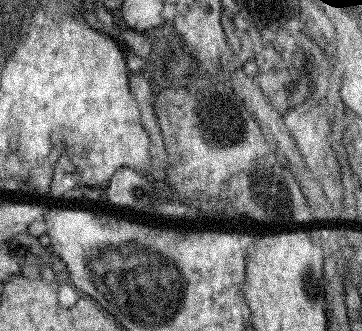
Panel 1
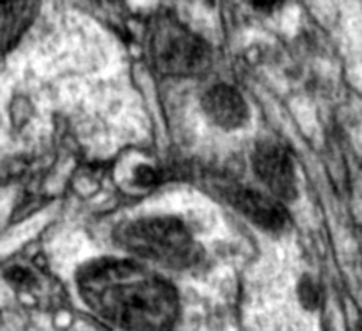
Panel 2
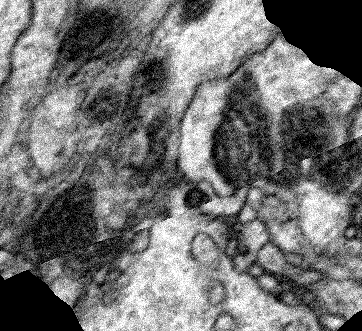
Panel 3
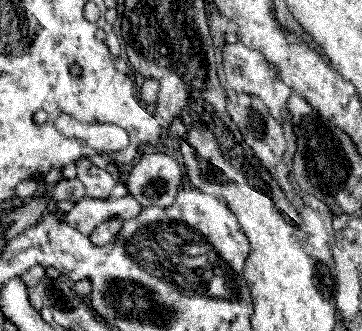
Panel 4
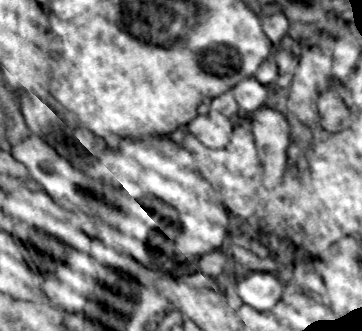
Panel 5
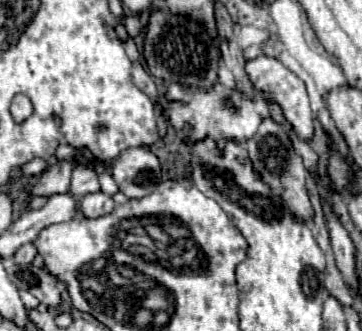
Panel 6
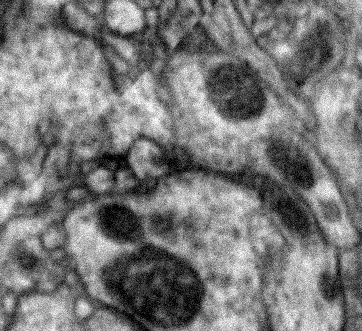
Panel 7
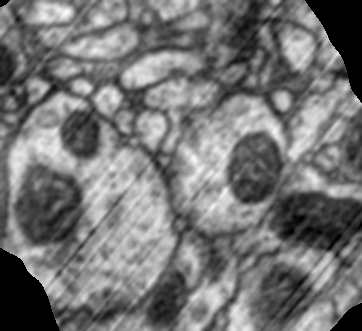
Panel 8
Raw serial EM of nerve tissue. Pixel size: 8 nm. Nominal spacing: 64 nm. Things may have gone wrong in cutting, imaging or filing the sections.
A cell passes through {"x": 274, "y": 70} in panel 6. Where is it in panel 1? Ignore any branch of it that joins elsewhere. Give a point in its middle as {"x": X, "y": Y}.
{"x": 309, "y": 123}

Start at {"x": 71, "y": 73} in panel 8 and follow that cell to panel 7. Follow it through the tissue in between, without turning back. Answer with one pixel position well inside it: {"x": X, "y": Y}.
{"x": 29, "y": 168}

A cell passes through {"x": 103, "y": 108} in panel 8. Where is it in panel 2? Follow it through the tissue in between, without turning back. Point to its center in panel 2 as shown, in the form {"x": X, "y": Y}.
{"x": 85, "y": 185}

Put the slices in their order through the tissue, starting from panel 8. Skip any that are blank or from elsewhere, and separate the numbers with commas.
8, 5, 7, 1, 2, 6, 3, 4

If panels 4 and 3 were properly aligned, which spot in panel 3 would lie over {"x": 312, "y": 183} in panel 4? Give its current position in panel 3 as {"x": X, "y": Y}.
{"x": 118, "y": 34}

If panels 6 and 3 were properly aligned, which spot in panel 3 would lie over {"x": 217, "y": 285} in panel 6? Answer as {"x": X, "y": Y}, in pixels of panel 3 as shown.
{"x": 252, "y": 81}

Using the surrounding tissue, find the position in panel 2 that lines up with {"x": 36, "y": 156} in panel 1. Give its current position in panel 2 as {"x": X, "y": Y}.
{"x": 40, "y": 134}

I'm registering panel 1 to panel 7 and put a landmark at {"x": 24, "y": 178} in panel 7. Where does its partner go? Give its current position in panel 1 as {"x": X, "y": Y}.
{"x": 35, "y": 181}

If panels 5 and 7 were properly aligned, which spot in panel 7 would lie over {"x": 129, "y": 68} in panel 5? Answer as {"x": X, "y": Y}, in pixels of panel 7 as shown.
{"x": 206, "y": 245}

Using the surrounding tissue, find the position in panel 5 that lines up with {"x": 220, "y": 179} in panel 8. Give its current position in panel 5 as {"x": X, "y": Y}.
{"x": 147, "y": 187}

